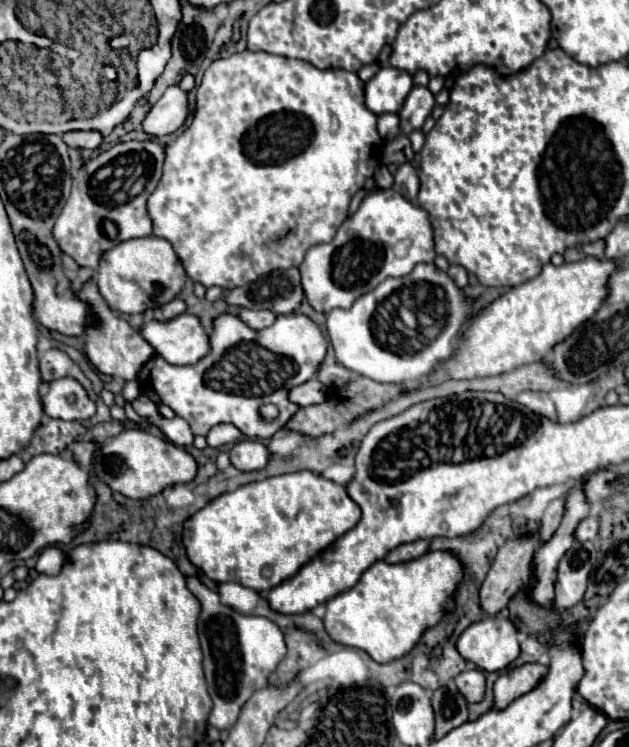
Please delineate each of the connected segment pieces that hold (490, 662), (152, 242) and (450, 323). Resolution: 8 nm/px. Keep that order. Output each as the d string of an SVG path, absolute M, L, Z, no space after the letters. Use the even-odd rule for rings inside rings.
M483 617L469 625L461 633L457 649L467 661L483 671L501 671L521 653L517 627L507 617Z
M157 235L121 241L111 251L103 253L97 271L99 293L111 309L125 315L145 313L147 309L157 309L173 301L185 287L185 279L187 273L173 245Z
M419 263L411 275L399 277L399 279L385 279L379 283L373 291L361 295L349 309L333 309L327 313L327 333L331 339L331 345L335 349L337 363L347 367L349 371L369 377L379 383L405 383L405 381L419 381L427 375L431 375L447 357L453 353L453 341L459 335L461 327L465 325L467 317L471 315L473 299L467 297L461 287L455 285L455 281L441 271L435 263ZM401 305L407 305L417 313L419 327L407 329L405 323L401 323L397 309Z

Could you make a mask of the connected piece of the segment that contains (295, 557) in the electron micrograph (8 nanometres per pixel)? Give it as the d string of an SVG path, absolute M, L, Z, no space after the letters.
M299 471L269 477L259 483L249 483L235 491L223 493L221 497L217 497L217 501L209 501L209 505L199 509L193 517L185 521L183 543L189 561L199 567L209 579L217 583L235 581L243 587L261 593L293 577L293 573L297 573L301 565L305 565L309 559L329 547L337 537L353 529L359 519L361 509L347 495L345 485L337 485L311 471Z

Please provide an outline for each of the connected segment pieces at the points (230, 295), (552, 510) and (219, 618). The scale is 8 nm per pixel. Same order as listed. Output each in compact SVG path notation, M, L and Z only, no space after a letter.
M291 267L285 271L273 271L249 285L227 291L225 301L253 311L267 309L275 315L285 315L297 311L303 297L299 269Z
M563 495L559 497L559 499L555 499L549 507L547 507L547 511L545 511L545 515L543 515L543 519L541 519L541 525L539 525L539 537L541 537L541 545L543 543L547 543L549 539L551 539L551 535L557 531L557 527L559 527L559 521L561 521L561 517L563 517Z
M187 577L187 589L199 599L201 615L197 621L199 641L203 649L203 669L207 677L209 695L213 709L209 713L209 725L215 729L229 729L235 725L241 707L247 699L267 687L267 677L275 671L279 661L285 657L285 641L281 629L259 615L243 615L231 607L221 605L219 595L207 589L197 577Z

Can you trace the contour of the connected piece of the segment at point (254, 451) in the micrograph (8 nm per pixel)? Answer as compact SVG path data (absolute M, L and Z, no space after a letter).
M241 441L231 447L229 459L239 471L257 471L267 465L269 451L261 441Z

